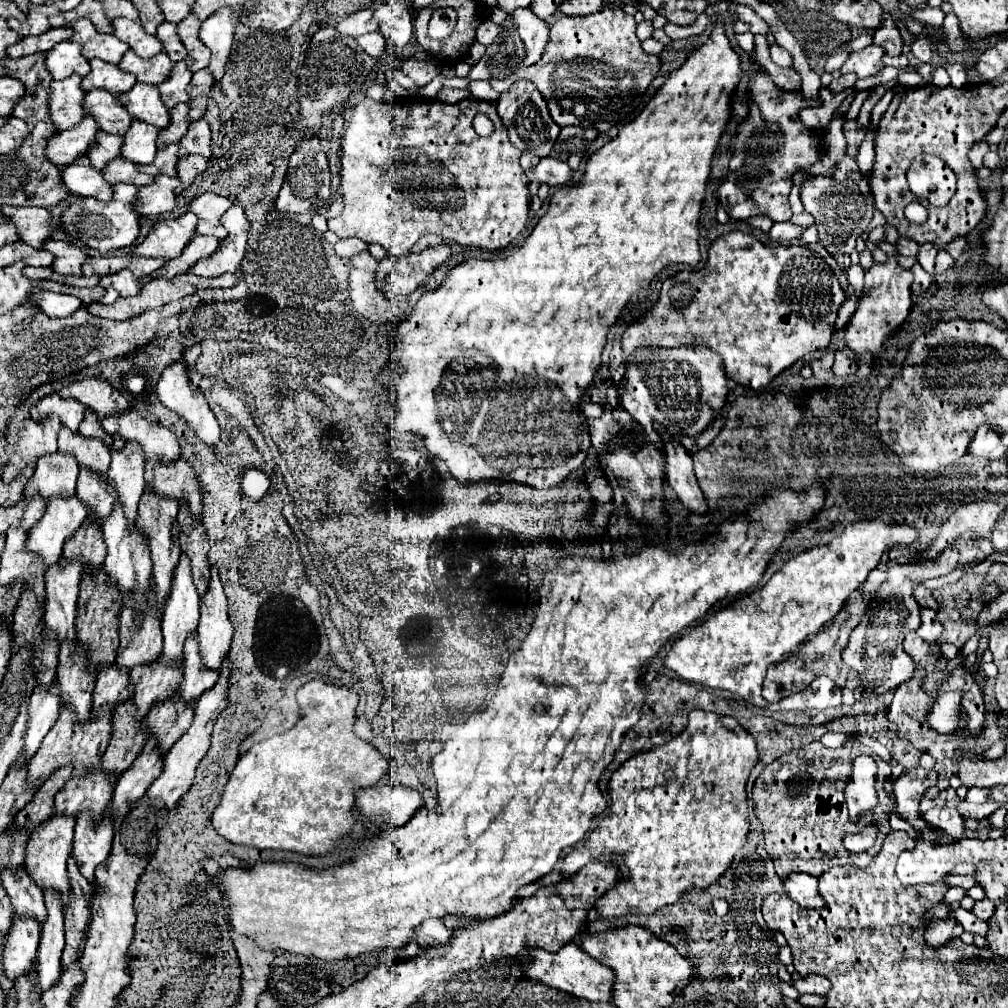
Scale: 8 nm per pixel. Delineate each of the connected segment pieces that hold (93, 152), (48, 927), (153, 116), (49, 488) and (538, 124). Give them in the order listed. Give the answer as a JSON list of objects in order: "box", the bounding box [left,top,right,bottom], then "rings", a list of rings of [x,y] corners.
[{"box":[88,131,124,171],"rings":[[[104,131],[98,133],[94,147],[88,151],[92,167],[102,171],[106,167],[106,163],[110,163],[112,159],[120,157],[122,145],[124,145],[122,135],[112,135],[112,133],[104,133]]]},{"box":[38,891,64,991],"rings":[[[46,891],[44,893],[48,919],[40,933],[40,945],[38,945],[38,987],[40,991],[50,989],[56,985],[62,973],[60,957],[64,951],[64,913],[60,895]]]},{"box":[118,83,170,129],"rings":[[[136,83],[128,93],[118,95],[118,101],[134,119],[156,125],[158,129],[164,129],[170,123],[170,111],[162,103],[158,87],[154,85]]]},{"box":[24,453,78,499],"rings":[[[52,453],[40,457],[36,463],[34,477],[28,481],[24,489],[24,497],[34,499],[36,495],[42,499],[52,497],[72,497],[78,479],[78,463],[72,455]]]},{"box":[498,81,560,157],"rings":[[[524,81],[522,85],[524,85],[524,89],[518,95],[514,95],[512,89],[508,93],[500,95],[498,115],[504,123],[504,127],[508,129],[512,145],[516,145],[520,151],[528,151],[528,153],[534,153],[538,157],[548,157],[548,153],[552,153],[552,147],[558,139],[560,127],[552,121],[548,107],[546,107],[546,101],[540,95],[540,91],[530,81]]]}]

